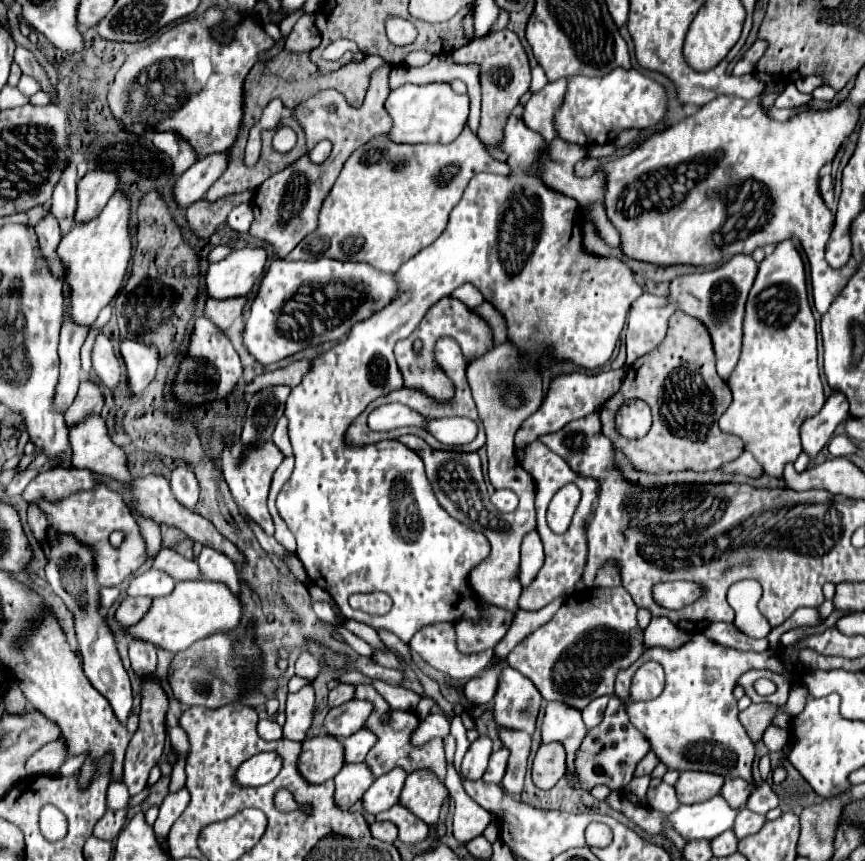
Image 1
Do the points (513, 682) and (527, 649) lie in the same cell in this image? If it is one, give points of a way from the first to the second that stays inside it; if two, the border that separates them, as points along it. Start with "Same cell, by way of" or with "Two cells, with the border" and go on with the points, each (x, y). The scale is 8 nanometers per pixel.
Two cells, with the border (507, 665), (511, 669), (515, 669), (516, 672), (522, 673), (528, 680), (531, 680), (544, 700)

